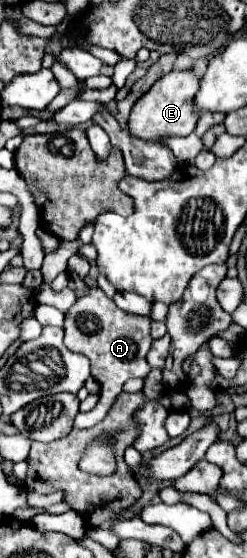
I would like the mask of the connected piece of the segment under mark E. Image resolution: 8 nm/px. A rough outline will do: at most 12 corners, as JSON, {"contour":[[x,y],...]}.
{"contour":[[191,71],[161,77],[131,109],[131,137],[189,135],[199,113]]}

